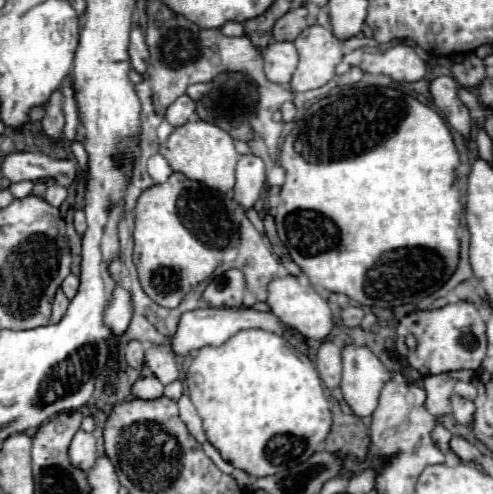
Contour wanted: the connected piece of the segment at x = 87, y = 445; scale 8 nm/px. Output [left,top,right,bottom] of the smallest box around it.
[69,431,97,469]

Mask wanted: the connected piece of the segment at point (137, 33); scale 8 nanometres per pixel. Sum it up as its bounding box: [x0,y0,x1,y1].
[129,25,149,73]

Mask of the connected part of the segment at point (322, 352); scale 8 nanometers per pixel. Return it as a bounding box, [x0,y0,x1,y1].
[317,341,341,389]

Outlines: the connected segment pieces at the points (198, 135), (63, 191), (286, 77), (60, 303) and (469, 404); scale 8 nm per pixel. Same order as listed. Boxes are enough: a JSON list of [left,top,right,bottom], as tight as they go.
[[159,119,239,193],[45,185,67,207],[265,41,297,85],[51,289,69,323],[451,395,473,425]]

